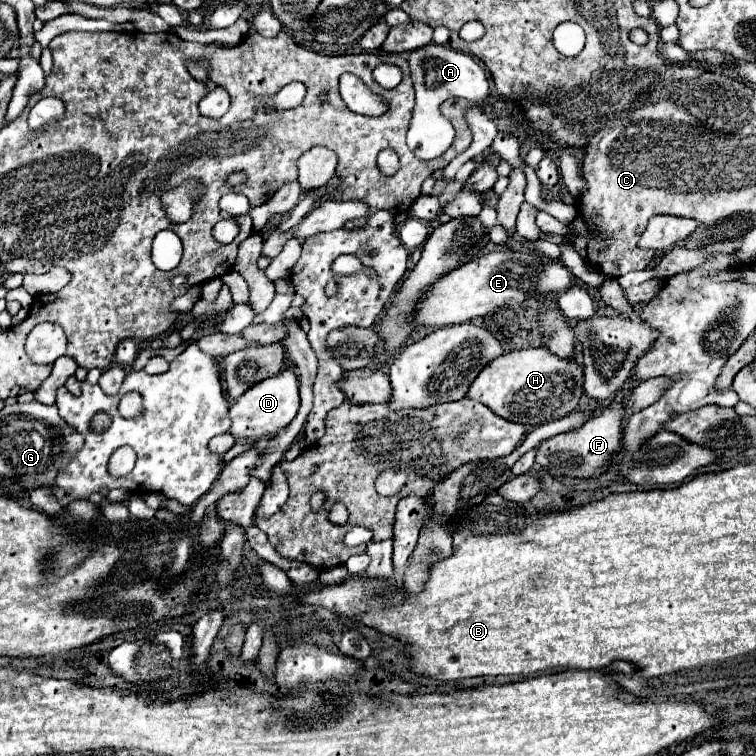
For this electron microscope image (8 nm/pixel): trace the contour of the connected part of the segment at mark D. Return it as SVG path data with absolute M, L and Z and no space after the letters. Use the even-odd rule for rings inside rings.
M282 370L278 376L262 380L250 390L246 390L236 400L236 404L230 406L230 420L232 420L230 434L234 438L258 438L262 434L276 434L294 420L298 406L300 406L298 378L292 370Z

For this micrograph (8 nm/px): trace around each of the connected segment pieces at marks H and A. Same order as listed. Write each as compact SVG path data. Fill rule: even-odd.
M540 346L508 352L492 360L472 382L468 398L486 404L494 414L510 422L540 426L564 418L578 408L582 382L584 372L576 360L560 360Z
M428 44L424 48L416 48L408 54L410 76L416 90L416 106L412 112L410 128L408 128L408 148L420 160L434 160L442 156L448 146L454 142L454 127L448 118L442 116L440 104L448 98L466 98L470 102L484 102L488 98L488 78L482 66L468 54L456 52L448 46Z

